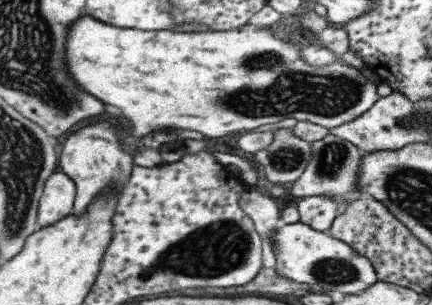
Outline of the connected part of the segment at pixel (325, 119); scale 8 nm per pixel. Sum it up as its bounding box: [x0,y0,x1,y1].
[65,16,378,139]

